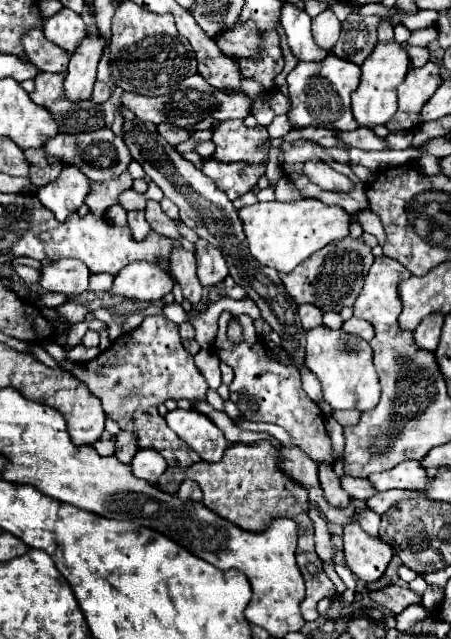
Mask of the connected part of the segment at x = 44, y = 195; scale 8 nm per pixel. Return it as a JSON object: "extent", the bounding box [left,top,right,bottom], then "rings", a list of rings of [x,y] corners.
{"extent":[36,166,88,222],"rings":[[[64,166],[60,178],[56,178],[56,182],[50,182],[48,186],[38,188],[36,196],[48,210],[54,212],[58,222],[64,222],[68,214],[76,212],[82,206],[88,190],[88,178],[74,166]]]}

